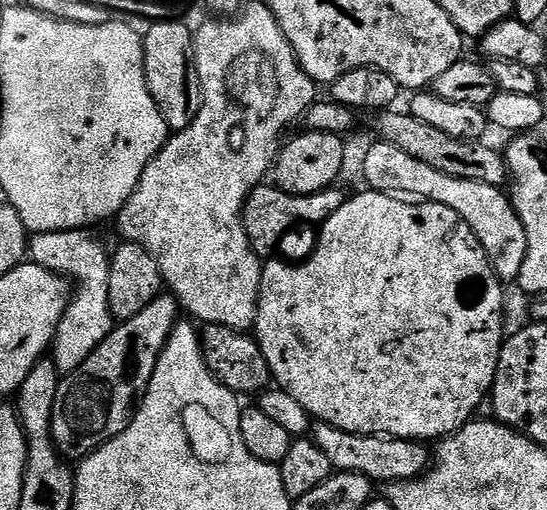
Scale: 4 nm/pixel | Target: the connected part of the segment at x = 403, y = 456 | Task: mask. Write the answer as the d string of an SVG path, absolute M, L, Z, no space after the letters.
M315 422L312 438L332 461L335 472L356 473L368 477L375 484L403 483L426 474L432 463L432 451L425 442L416 439L392 439L385 435L357 435L336 429L327 423Z

